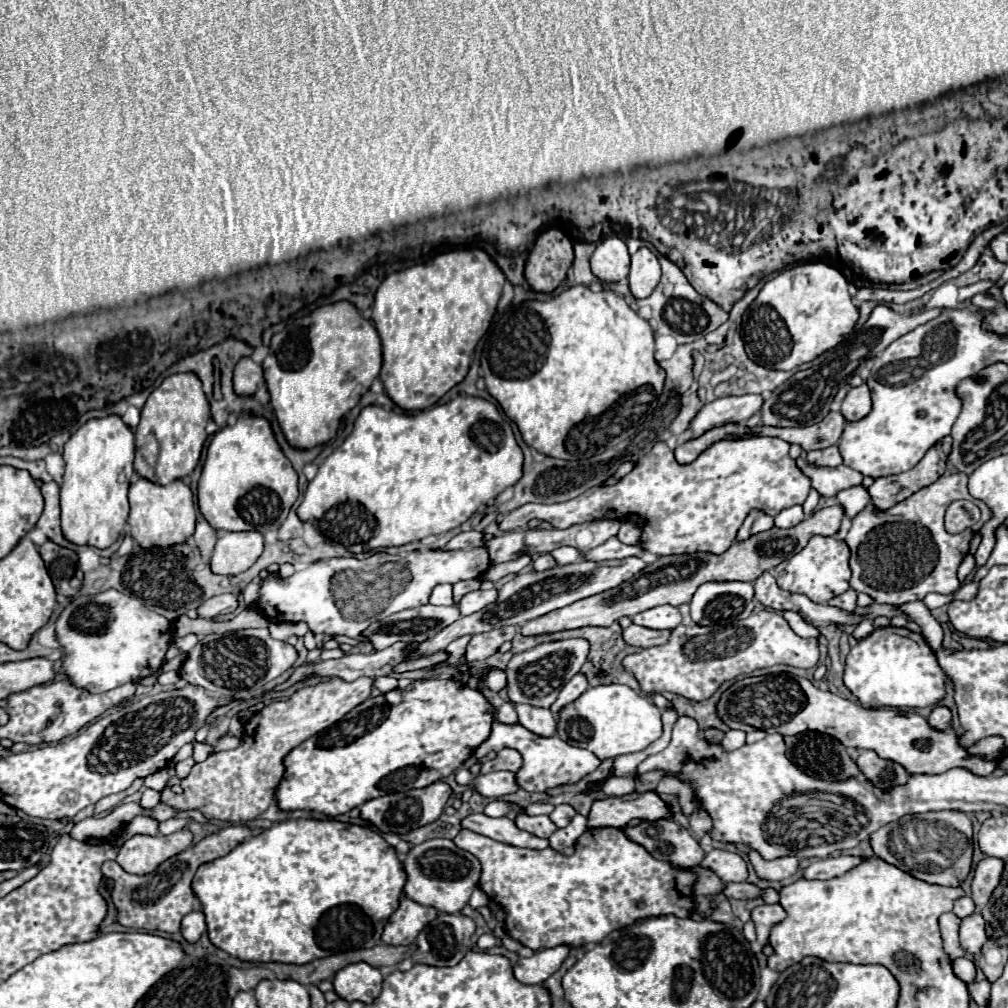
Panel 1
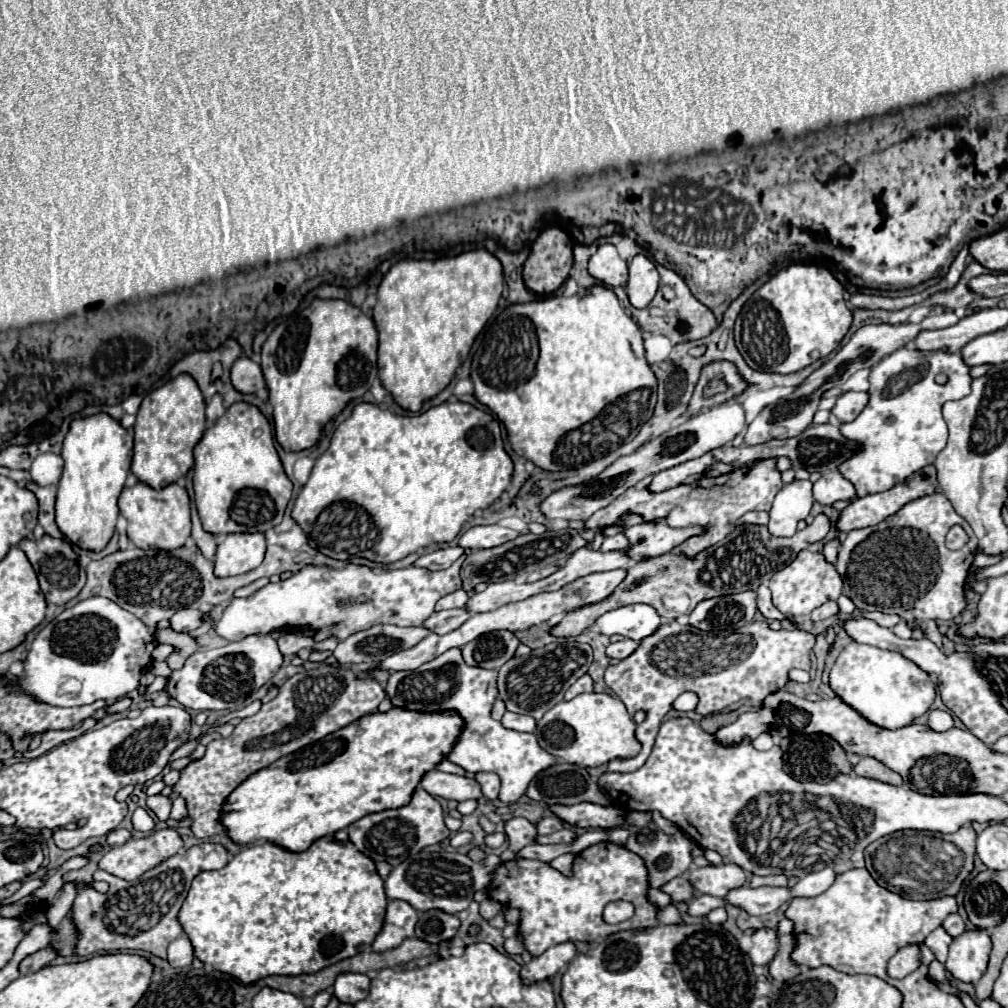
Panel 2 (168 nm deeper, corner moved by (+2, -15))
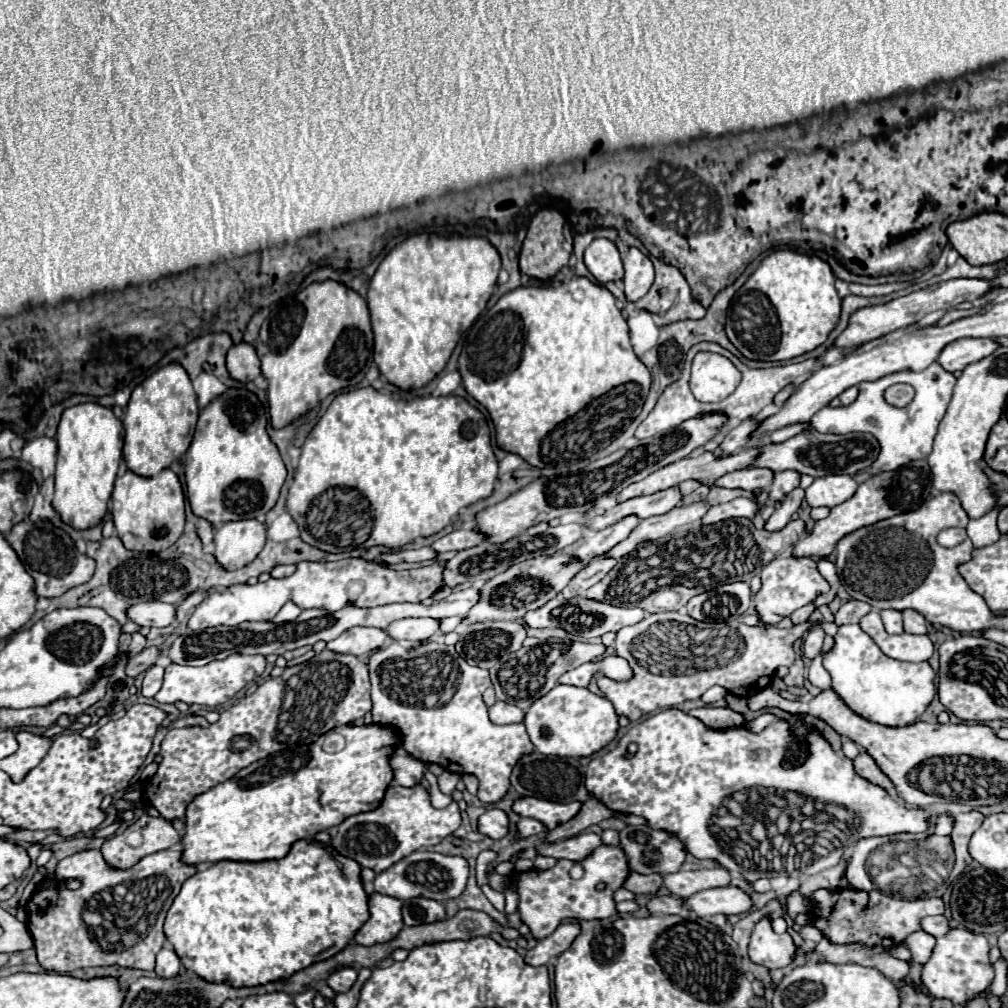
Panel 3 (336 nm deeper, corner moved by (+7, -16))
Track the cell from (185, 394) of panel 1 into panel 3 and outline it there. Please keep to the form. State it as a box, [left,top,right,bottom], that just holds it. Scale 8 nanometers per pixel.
[124,364,198,478]

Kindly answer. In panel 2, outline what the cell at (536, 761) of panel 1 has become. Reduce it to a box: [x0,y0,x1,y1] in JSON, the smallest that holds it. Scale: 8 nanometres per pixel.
[385,647,555,803]

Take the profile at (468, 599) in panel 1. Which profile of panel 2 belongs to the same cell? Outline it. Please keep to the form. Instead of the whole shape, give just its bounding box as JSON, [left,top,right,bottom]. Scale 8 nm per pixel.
[423,609,469,635]

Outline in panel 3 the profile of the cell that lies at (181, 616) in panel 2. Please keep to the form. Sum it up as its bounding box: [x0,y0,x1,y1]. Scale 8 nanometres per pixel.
[128,602,176,628]

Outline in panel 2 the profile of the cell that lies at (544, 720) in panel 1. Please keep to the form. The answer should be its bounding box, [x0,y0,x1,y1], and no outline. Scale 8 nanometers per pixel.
[501,711,535,733]

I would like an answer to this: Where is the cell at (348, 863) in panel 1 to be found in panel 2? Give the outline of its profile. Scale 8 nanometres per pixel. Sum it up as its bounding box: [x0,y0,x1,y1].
[179,837,387,983]

